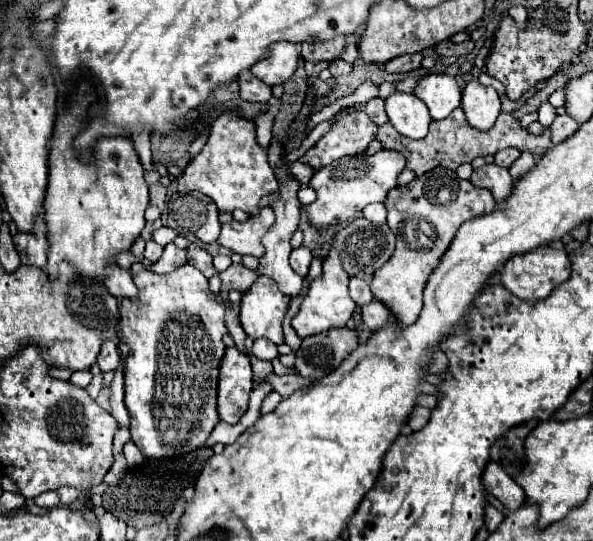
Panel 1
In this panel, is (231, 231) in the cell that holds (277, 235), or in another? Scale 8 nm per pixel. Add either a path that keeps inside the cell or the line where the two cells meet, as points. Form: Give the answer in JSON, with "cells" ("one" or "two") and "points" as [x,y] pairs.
{"cells":"two","points":[[260,258],[265,252],[262,246],[262,238],[275,222],[274,211],[270,207]]}

